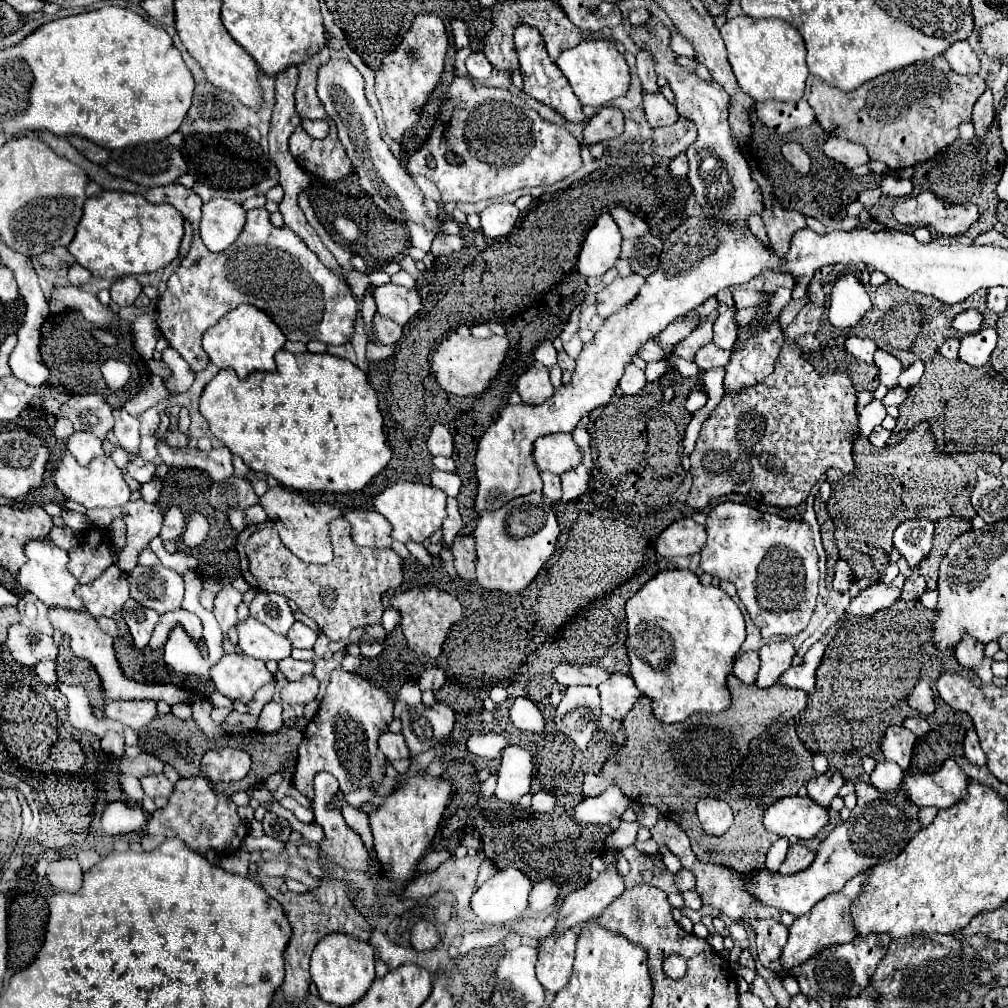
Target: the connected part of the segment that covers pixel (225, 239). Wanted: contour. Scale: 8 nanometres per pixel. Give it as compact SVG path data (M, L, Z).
M214 198L202 206L200 236L210 252L222 252L240 236L246 224L242 204L226 198Z

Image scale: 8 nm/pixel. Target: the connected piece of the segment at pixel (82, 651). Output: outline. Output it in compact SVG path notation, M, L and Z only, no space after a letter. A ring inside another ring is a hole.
M50 608L48 616L50 616L50 622L56 630L66 630L66 634L70 636L72 652L76 656L88 660L96 668L96 672L100 676L100 682L102 682L106 702L116 702L116 700L154 700L154 702L158 702L158 700L164 700L170 706L182 704L182 702L190 704L190 694L184 692L182 688L174 686L174 684L140 684L140 682L134 682L134 680L126 678L120 664L118 664L118 660L116 660L116 656L114 656L112 638L98 628L98 622L88 612Z

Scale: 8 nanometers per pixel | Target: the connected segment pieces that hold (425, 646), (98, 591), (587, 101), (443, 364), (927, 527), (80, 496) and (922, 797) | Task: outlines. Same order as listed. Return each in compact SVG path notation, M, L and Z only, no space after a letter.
M436 586L408 588L408 590L398 593L396 596L391 596L390 606L401 614L400 626L402 626L402 632L406 636L408 646L416 654L430 656L430 658L440 656L440 648L442 648L444 640L446 640L446 634L448 634L450 626L462 620L460 602L452 594L448 594L444 590L438 590Z
M110 566L100 578L90 584L76 586L76 596L84 602L84 608L94 616L114 616L122 610L130 598L128 576L118 568Z
M600 38L600 40L584 40L582 44L568 48L560 54L560 58L556 60L558 68L562 70L562 74L568 78L574 94L578 96L578 100L584 106L592 106L592 108L600 108L604 104L608 104L614 98L620 98L628 92L630 86L630 68L624 60L624 56L614 48L614 44L610 44L608 40Z
M458 334L448 336L438 350L432 356L432 370L436 372L436 380L440 382L440 386L456 396L472 396L472 394L482 394L490 382L500 374L502 362L506 360L510 350L510 342L508 338L502 336L490 336L486 340L468 336L462 338Z
M924 518L906 520L894 530L894 546L912 570L916 570L920 562L928 558L932 550L932 532L934 524Z
M66 454L58 464L54 482L66 498L86 508L116 508L124 506L130 500L130 488L122 478L122 470L112 462L110 456L98 456L88 466L80 466L70 454Z
M946 760L934 774L910 774L902 780L906 796L918 806L950 808L968 794L968 776L954 762Z

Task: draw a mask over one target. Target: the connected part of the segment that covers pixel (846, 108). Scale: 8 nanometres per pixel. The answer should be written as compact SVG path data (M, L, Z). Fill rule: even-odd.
M942 56L910 68L868 80L852 92L842 92L814 78L808 104L820 126L832 136L864 144L870 160L884 162L890 170L910 168L936 156L958 136L962 122L972 122L972 108L986 90L980 76L958 76Z

